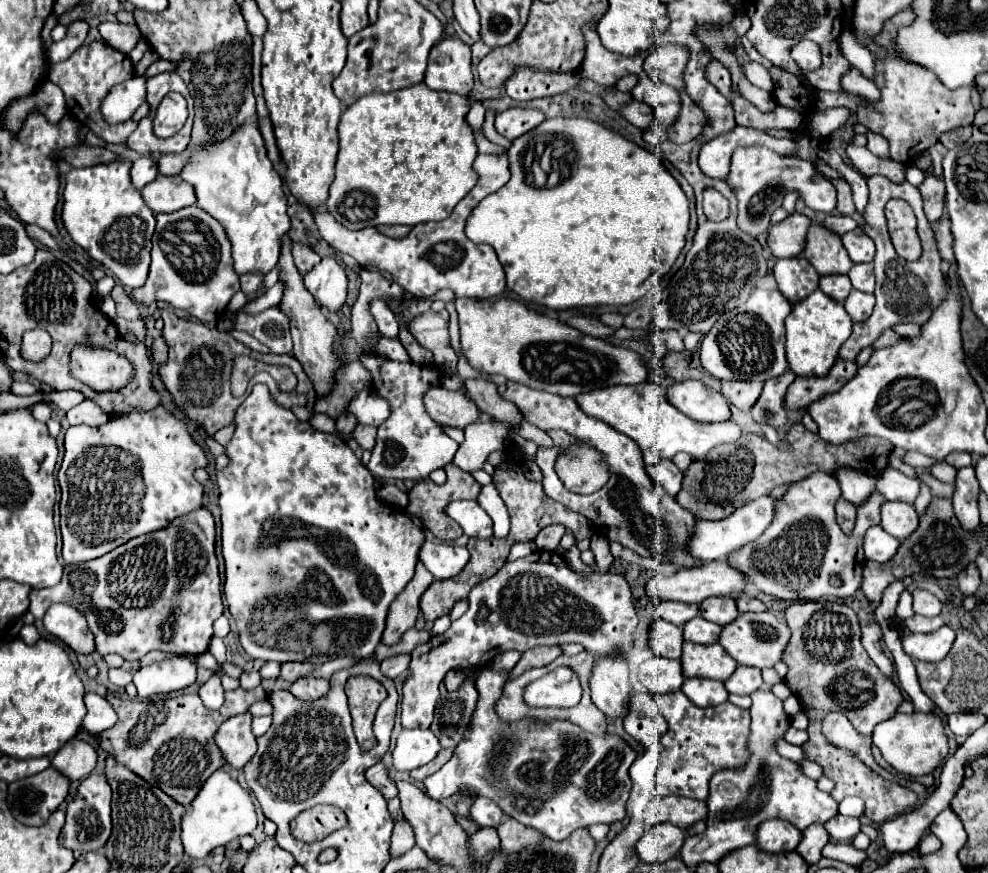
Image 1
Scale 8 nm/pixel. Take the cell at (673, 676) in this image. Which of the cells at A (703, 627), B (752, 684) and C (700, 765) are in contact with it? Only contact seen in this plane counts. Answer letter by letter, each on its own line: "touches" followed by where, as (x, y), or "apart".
A: apart
B: apart
C: touches (671, 691)

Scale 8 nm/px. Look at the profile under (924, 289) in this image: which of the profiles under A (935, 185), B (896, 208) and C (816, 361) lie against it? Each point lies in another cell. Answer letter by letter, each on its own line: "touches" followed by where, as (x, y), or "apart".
A: touches (922, 206)
B: touches (916, 229)
C: touches (851, 328)

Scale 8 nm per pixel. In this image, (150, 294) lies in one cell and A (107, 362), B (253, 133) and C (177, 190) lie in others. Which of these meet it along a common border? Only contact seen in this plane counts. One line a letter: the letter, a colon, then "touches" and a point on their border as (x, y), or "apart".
A: apart
B: touches (225, 233)
C: touches (174, 211)

